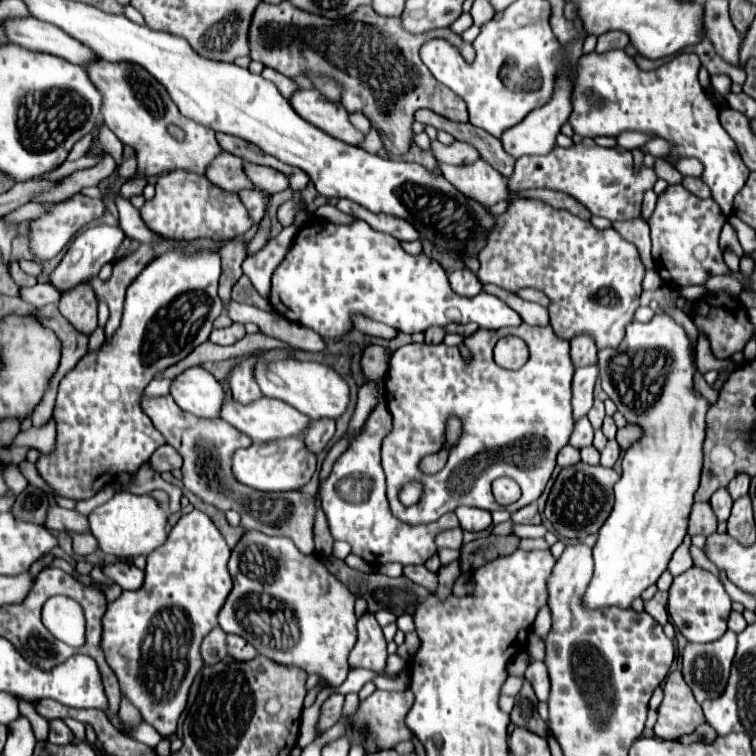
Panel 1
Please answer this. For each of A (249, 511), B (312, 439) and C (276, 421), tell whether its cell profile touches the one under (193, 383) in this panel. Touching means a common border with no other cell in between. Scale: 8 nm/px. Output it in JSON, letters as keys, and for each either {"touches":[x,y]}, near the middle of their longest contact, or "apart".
{"A":{"touches":[188,412]},"B":"apart","C":{"touches":[221,408]}}

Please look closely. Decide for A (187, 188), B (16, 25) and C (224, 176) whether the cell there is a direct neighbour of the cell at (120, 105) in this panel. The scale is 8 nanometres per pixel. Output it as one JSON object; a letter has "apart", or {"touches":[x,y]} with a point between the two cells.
{"A":{"touches":[180,169]},"B":{"touches":[93,62]},"C":{"touches":[210,162]}}

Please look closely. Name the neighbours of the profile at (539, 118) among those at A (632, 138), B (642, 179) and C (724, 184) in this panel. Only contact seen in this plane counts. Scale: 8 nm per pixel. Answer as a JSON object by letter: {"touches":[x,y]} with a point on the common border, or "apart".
{"A":"apart","B":{"touches":[537,154]},"C":{"touches":[573,87]}}

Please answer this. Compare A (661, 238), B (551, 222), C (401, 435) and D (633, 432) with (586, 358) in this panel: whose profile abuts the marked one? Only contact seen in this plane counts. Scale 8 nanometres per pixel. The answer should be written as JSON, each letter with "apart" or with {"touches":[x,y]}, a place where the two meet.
{"A":"apart","B":{"touches":[590,335]},"C":{"touches":[570,355]},"D":"apart"}

